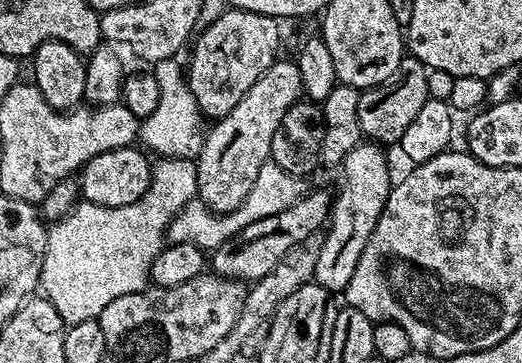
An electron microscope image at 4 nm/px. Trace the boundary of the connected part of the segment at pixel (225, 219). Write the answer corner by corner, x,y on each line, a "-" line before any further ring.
268,160
260,169
260,174
257,176
256,183
253,184
252,191
249,192
248,199
240,208
234,212
220,214
212,212
204,204
199,204
197,206
198,230
195,233
186,233
184,239
188,243
200,247
203,251
216,250
228,239
242,231
244,227
248,227
249,224
286,210
288,206
298,201
305,192
306,187
303,185
305,184
301,178
291,176
274,161

